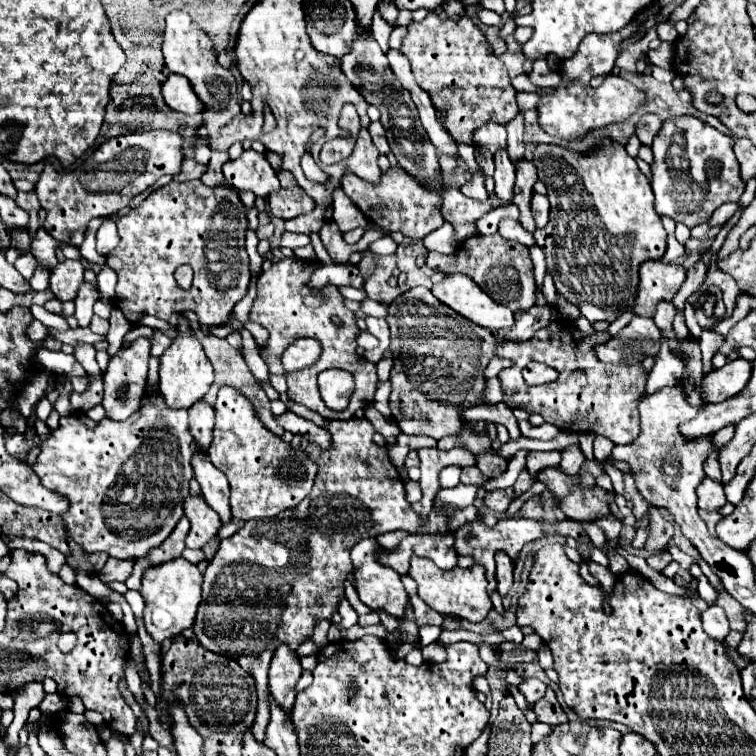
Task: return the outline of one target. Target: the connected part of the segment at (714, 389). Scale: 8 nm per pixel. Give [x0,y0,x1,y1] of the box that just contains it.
[702,357,752,403]

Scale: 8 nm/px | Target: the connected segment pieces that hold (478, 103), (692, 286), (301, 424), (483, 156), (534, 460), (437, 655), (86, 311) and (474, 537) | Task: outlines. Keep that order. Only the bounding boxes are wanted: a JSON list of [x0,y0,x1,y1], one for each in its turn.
[[400,11,518,143],[674,261,706,313],[278,411,318,435],[475,151,495,177],[526,451,561,479],[422,643,444,661],[74,281,100,327],[456,515,588,593]]

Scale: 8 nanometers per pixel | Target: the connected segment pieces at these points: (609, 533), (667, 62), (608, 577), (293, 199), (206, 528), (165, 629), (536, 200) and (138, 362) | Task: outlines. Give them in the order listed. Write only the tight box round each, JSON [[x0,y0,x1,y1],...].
[[594,514,623,541],[646,41,674,69],[582,557,616,597],[268,171,314,219],[184,495,222,549],[140,557,202,641],[530,191,550,227],[102,337,150,421]]

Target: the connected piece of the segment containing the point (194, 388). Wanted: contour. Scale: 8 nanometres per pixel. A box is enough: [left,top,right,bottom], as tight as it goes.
[158,315,214,409]

